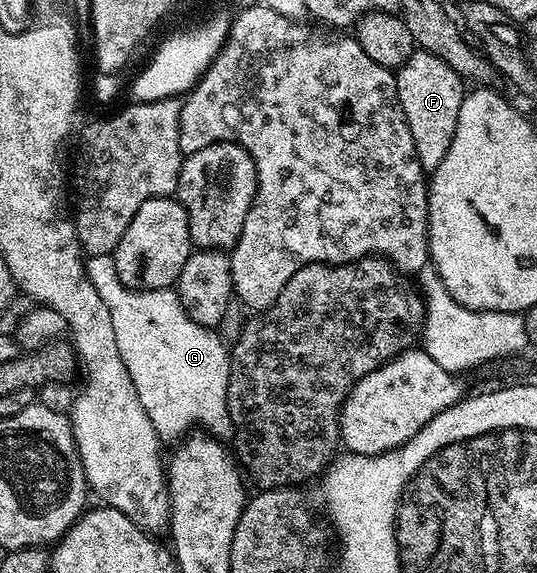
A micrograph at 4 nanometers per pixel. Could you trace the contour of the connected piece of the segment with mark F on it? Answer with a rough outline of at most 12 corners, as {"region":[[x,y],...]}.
{"region":[[415,50],[395,75],[426,173],[455,138],[466,85]]}

